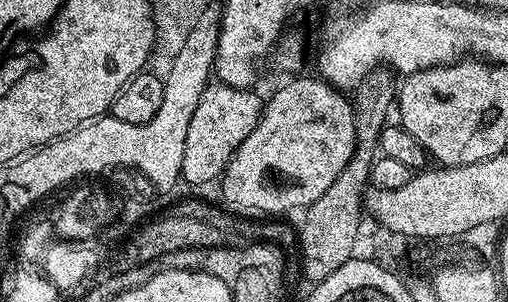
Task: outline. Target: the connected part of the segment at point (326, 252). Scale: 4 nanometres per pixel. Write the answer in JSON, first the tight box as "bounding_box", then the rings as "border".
{"bounding_box":[297,68,397,283],"border":[[[375,68],[353,89],[355,150],[336,181],[329,185],[313,203],[304,210],[303,221],[297,234],[300,249],[300,270],[305,279],[316,283],[329,277],[345,261],[354,256],[359,237],[361,217],[365,205],[365,192],[370,184],[371,169],[379,153],[380,133],[387,125],[387,113],[397,99],[394,74],[388,68]]]}

